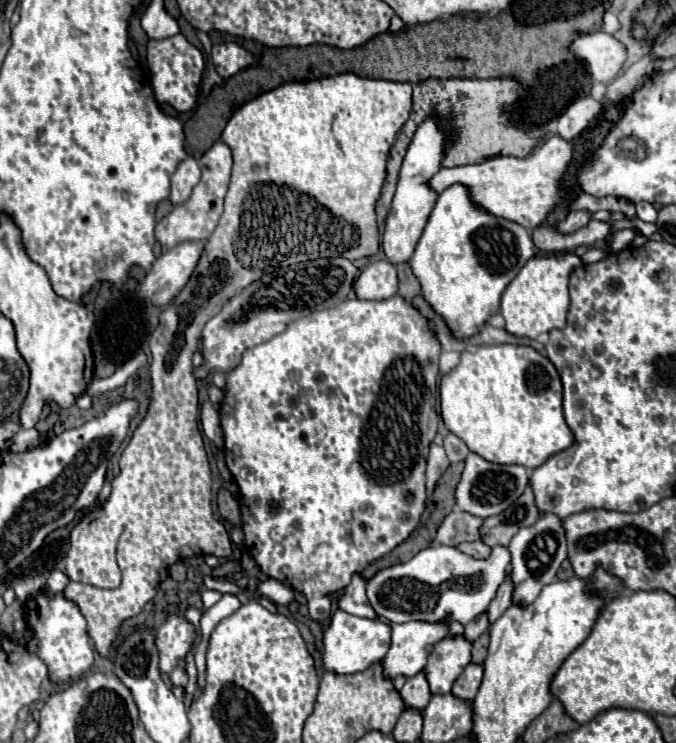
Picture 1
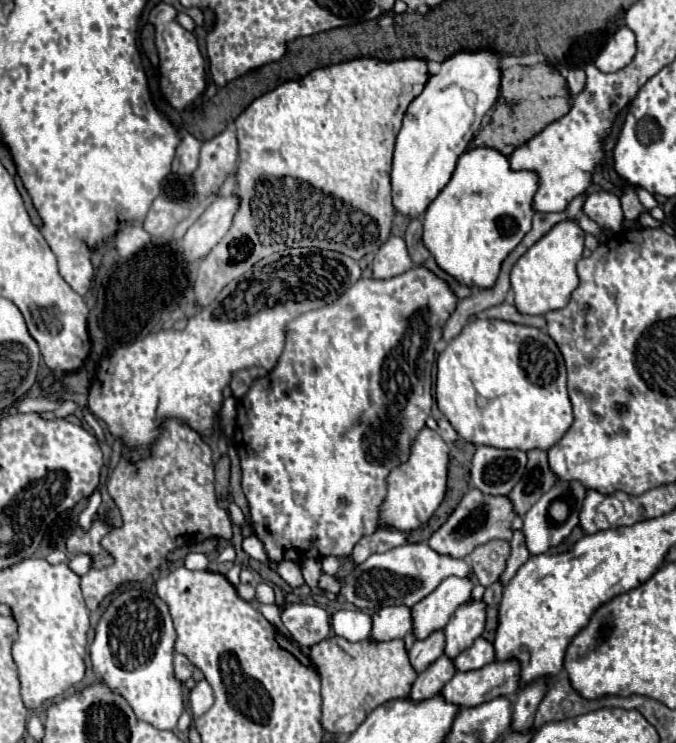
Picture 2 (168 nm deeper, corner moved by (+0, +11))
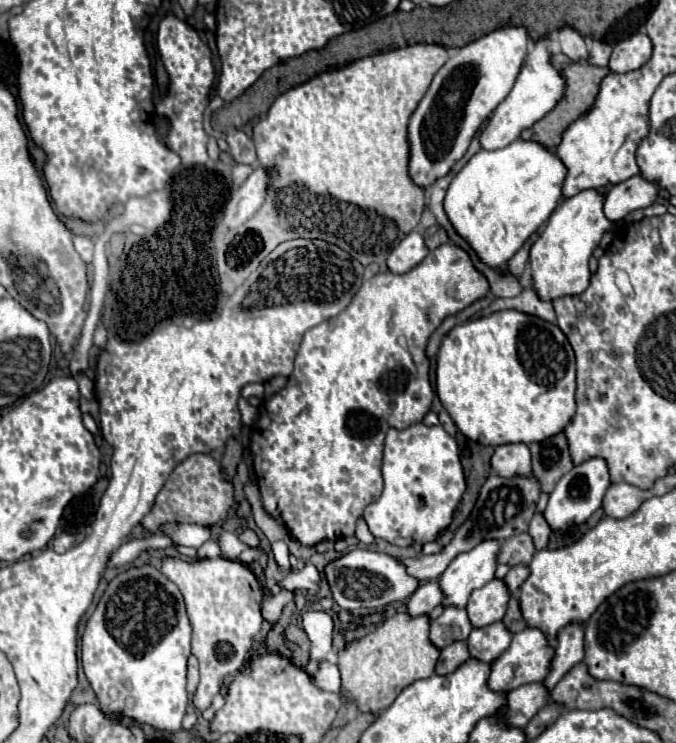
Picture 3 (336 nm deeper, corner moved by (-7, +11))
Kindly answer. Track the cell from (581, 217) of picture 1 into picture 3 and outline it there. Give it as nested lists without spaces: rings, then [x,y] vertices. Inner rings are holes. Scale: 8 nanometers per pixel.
[[[636,174],[610,188],[604,202],[604,214],[612,222],[622,222],[630,212],[654,204],[658,198],[658,190],[660,188],[656,182],[642,178],[642,174]]]

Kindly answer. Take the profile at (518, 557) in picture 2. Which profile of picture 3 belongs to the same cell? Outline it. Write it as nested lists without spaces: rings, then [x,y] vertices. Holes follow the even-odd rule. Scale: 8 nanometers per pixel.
[[[538,512],[538,514],[534,514],[534,518],[532,518],[532,522],[530,522],[530,536],[534,538],[534,544],[536,544],[536,548],[538,550],[542,550],[542,548],[546,548],[546,544],[548,544],[548,536],[550,536],[550,528],[548,528],[548,522],[544,520],[544,514],[542,512]]]

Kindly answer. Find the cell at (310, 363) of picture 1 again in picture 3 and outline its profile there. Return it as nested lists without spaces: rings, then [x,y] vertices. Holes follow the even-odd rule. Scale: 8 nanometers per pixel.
[[[442,244],[436,250],[428,252],[428,256],[416,268],[412,268],[410,272],[392,274],[392,272],[386,270],[386,272],[380,272],[374,278],[366,280],[360,286],[360,290],[356,292],[350,306],[342,314],[338,314],[336,318],[324,320],[322,324],[318,324],[316,328],[310,328],[304,334],[304,340],[300,344],[300,350],[298,350],[298,356],[296,356],[296,362],[294,362],[294,372],[288,378],[286,388],[282,388],[278,394],[274,394],[270,400],[266,400],[264,406],[260,406],[260,420],[256,422],[256,426],[252,430],[252,440],[250,440],[256,482],[258,482],[258,488],[260,488],[260,494],[262,494],[264,510],[270,516],[278,518],[298,542],[314,546],[320,540],[338,540],[338,538],[348,538],[348,536],[354,534],[356,520],[362,516],[366,504],[372,504],[382,492],[382,472],[380,472],[382,448],[384,448],[384,436],[386,436],[386,432],[390,428],[390,422],[392,422],[394,428],[402,430],[402,428],[408,428],[408,426],[412,426],[416,422],[422,422],[424,414],[430,410],[434,392],[432,392],[430,378],[428,378],[430,362],[428,362],[428,358],[424,354],[424,348],[426,348],[426,342],[428,342],[430,334],[438,328],[438,324],[446,316],[462,312],[466,306],[474,304],[480,298],[486,298],[488,294],[490,294],[488,280],[474,268],[468,252],[462,250],[460,246],[454,246],[454,244]]]

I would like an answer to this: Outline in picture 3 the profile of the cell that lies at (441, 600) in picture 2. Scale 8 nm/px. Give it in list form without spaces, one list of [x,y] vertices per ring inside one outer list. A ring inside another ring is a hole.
[[[482,540],[472,552],[464,552],[438,578],[444,592],[444,606],[466,606],[472,590],[494,578],[500,554],[500,540]]]

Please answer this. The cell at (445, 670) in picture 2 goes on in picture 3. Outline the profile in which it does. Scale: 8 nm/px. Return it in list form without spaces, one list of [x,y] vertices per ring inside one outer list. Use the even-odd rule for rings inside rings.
[[[464,640],[456,642],[456,644],[450,644],[448,648],[442,650],[440,658],[438,658],[438,664],[436,664],[436,674],[448,674],[448,672],[454,672],[462,662],[466,662],[470,658],[470,652],[468,652],[468,644]]]

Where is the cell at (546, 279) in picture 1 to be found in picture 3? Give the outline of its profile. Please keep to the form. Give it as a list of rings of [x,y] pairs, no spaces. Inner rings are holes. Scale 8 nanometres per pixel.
[[[588,188],[578,192],[572,198],[566,198],[550,216],[538,240],[530,248],[532,258],[532,280],[540,298],[554,300],[566,294],[580,294],[588,288],[590,282],[590,256],[594,248],[600,244],[602,236],[612,230],[612,222],[604,216],[604,196]]]

